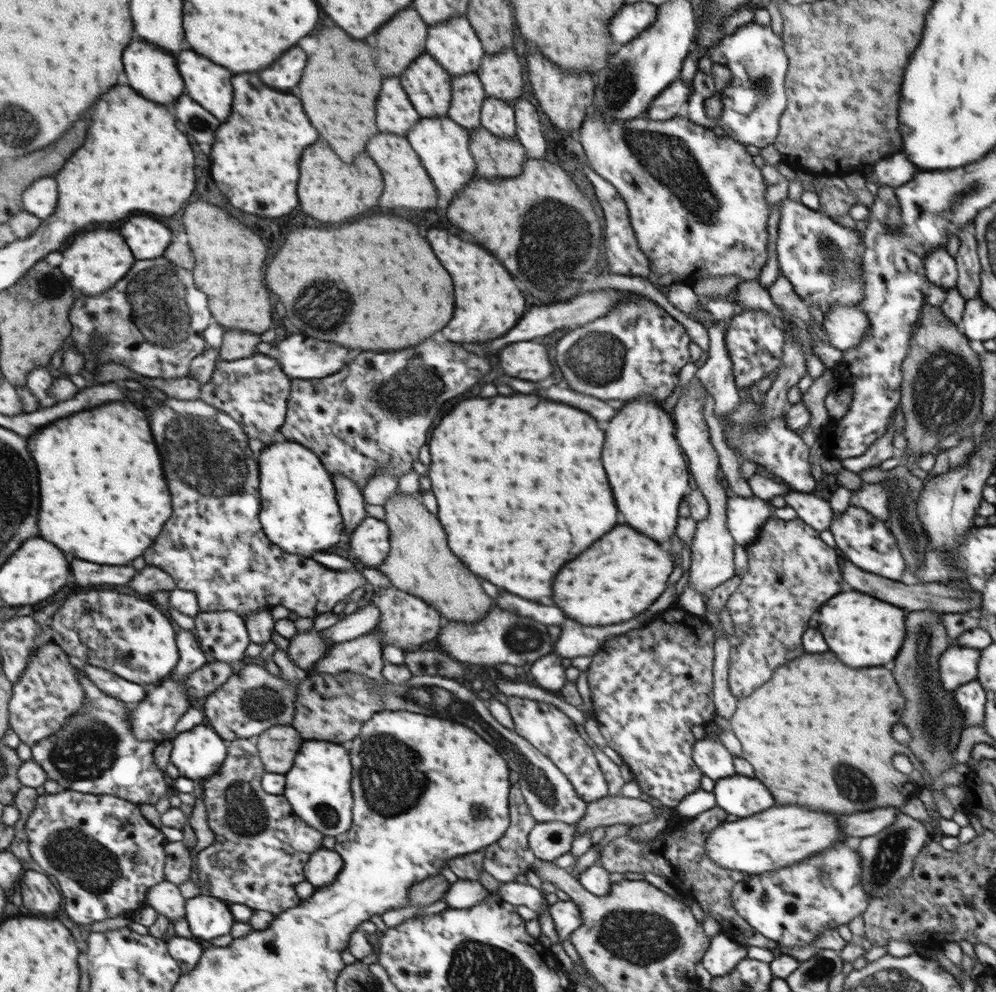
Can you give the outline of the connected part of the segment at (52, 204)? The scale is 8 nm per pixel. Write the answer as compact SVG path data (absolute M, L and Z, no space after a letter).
M39 178L25 190L22 202L23 210L45 221L57 211L59 186L55 178Z

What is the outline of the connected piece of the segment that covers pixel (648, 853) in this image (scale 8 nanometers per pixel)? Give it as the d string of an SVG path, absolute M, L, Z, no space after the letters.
M717 806L697 814L693 818L688 818L682 822L678 828L664 829L649 840L633 840L628 835L621 835L612 839L607 845L602 847L601 854L597 862L607 872L652 872L657 876L662 876L674 888L683 895L690 896L695 900L702 912L707 913L720 926L720 930L729 940L736 942L745 948L749 946L776 951L777 943L765 938L761 933L757 933L746 925L746 922L732 907L731 890L735 883L745 880L749 874L738 870L729 870L717 866L708 859L708 853L704 849L704 840L709 834L725 822L727 814Z

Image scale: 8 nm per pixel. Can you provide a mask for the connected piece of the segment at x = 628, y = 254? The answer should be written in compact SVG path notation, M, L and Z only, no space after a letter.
M587 163L583 166L585 176L591 180L595 196L599 200L599 206L603 212L603 222L605 222L605 258L607 258L607 268L613 274L621 276L640 276L641 278L651 278L648 258L641 253L639 244L637 244L632 224L628 218L628 208L625 205L624 198L617 193L615 187L609 184L604 177L599 176Z

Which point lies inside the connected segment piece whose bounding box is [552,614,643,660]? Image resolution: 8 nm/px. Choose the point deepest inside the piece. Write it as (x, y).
(575, 640)

